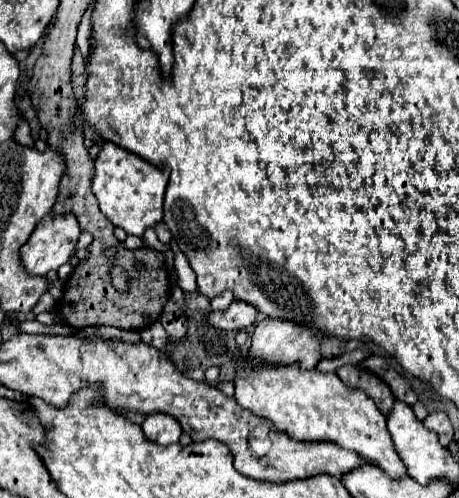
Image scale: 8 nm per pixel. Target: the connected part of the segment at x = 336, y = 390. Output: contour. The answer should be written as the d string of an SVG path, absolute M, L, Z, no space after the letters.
M246 361L236 363L236 401L274 423L274 429L302 443L336 443L346 451L354 451L370 465L376 465L392 479L408 477L398 457L392 435L386 429L386 417L364 391L348 389L336 373L302 371L290 367L248 367Z

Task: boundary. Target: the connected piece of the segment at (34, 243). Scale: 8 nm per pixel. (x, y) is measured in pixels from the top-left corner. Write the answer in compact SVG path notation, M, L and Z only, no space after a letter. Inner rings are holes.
M46 215L20 249L24 271L32 277L44 277L48 271L56 271L72 257L78 235L80 227L74 215Z

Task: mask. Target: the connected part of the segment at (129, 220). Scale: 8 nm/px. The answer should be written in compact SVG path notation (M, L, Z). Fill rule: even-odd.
M104 141L98 157L94 159L92 191L100 203L102 213L116 227L122 227L130 235L142 235L146 227L154 227L162 219L162 201L168 177L168 169L158 169L136 153L130 153L116 143Z

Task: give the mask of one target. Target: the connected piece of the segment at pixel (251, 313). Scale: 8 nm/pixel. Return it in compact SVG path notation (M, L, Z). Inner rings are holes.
M232 301L232 305L222 313L210 313L206 317L208 327L216 327L220 331L240 331L254 325L258 319L258 311L242 301Z

